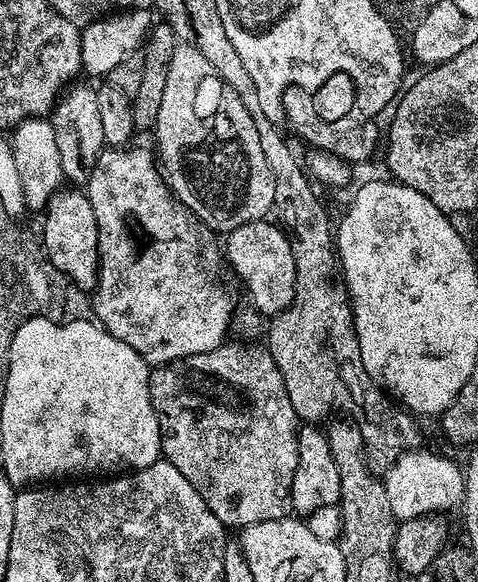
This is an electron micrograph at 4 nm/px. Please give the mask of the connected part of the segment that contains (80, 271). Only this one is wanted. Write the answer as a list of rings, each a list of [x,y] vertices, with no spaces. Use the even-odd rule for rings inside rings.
[[[59,190],[58,194],[46,206],[42,223],[42,247],[45,258],[60,273],[66,275],[71,284],[74,283],[86,293],[93,292],[98,284],[98,230],[96,229],[96,213],[92,213],[92,205],[88,201],[85,190]]]

